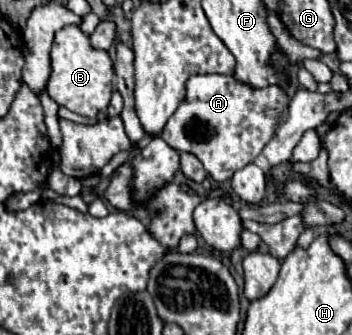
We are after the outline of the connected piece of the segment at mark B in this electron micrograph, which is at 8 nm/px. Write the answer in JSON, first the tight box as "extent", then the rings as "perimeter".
{"extent":[46,25,114,117],"perimeter":[[[68,25],[56,33],[52,45],[52,75],[46,85],[48,95],[62,107],[84,115],[84,117],[98,117],[106,111],[112,91],[114,91],[114,67],[106,51],[92,49],[90,39],[86,33],[80,31],[76,25]]]}

